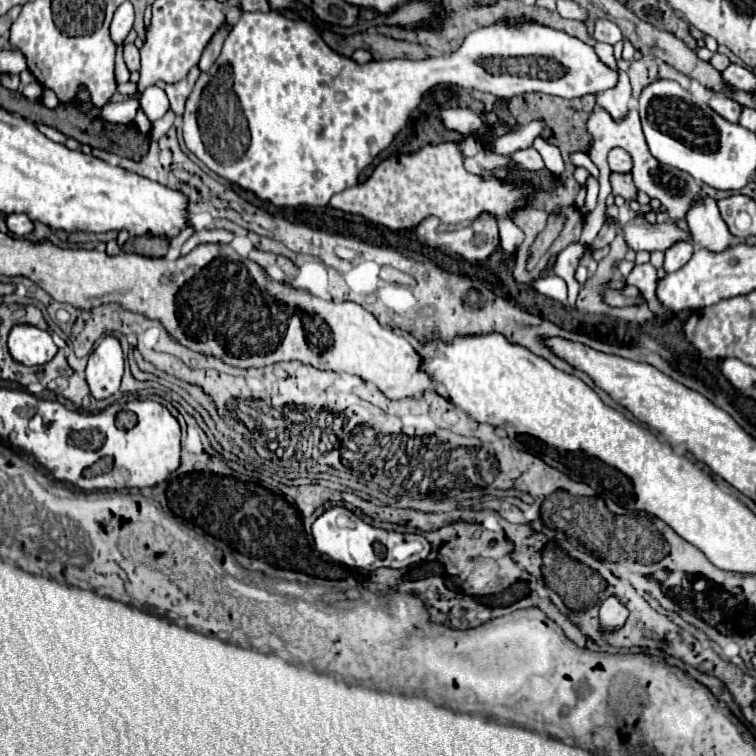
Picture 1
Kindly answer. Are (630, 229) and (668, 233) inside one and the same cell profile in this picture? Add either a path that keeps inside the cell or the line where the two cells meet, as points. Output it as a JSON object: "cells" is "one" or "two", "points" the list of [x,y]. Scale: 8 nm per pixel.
{"cells":"one","points":[[649,239]]}

